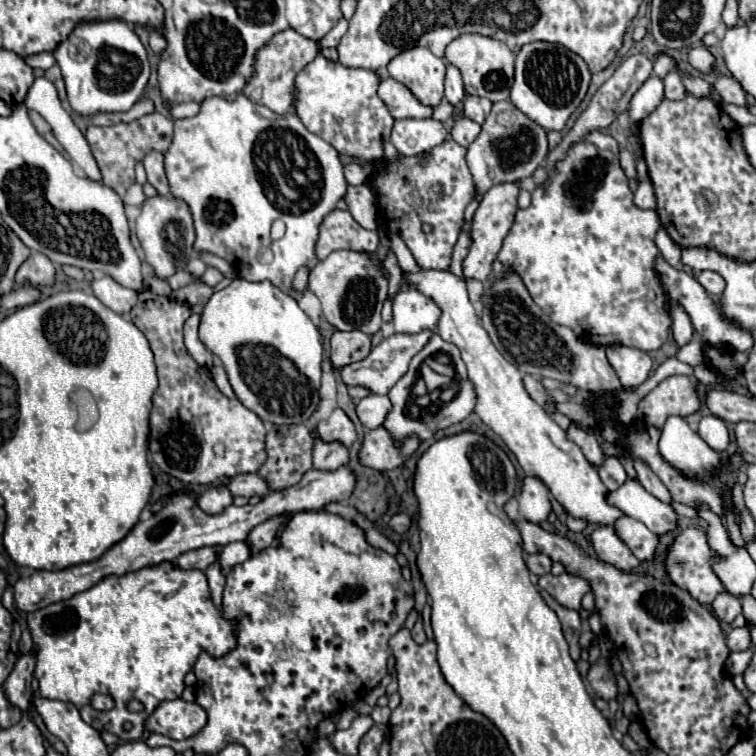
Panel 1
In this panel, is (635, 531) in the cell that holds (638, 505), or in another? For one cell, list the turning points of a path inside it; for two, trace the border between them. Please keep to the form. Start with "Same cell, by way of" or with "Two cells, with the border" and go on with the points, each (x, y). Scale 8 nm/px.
Two cells, with the border (625, 515), (642, 522), (650, 532), (657, 534), (659, 537)

